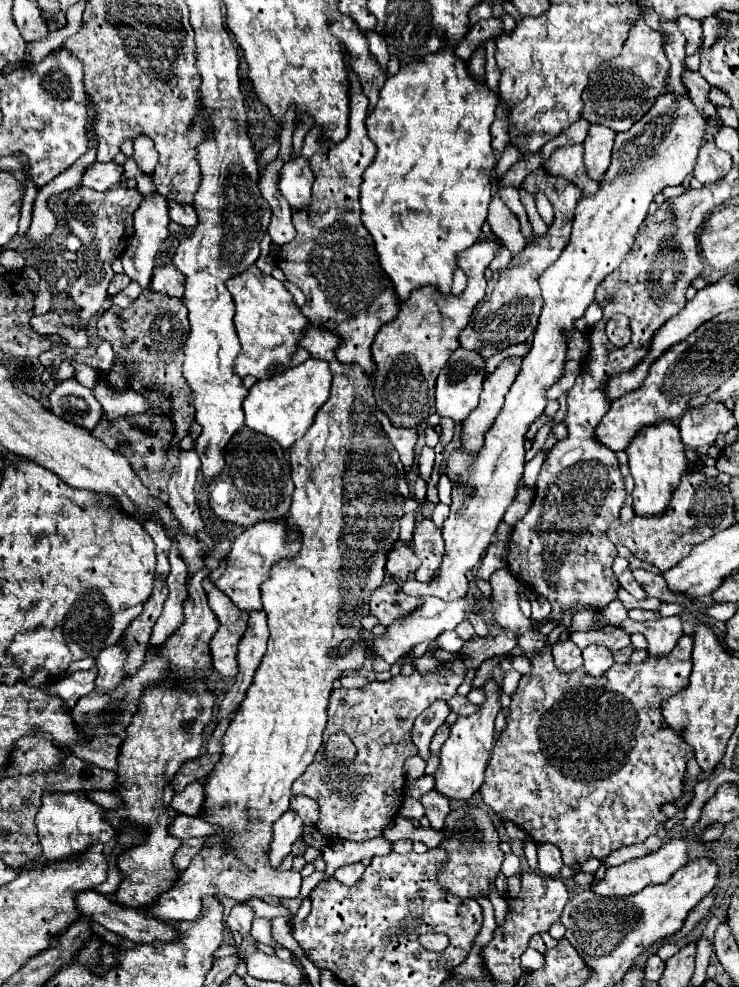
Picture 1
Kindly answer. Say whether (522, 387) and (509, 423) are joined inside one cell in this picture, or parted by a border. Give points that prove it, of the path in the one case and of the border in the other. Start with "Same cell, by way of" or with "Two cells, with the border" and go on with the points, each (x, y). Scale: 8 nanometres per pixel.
Same cell, by way of (528, 397)

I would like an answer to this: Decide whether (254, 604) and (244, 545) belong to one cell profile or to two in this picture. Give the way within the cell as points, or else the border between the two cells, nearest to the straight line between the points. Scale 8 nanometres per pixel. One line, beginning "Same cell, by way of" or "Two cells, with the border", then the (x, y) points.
Same cell, by way of (256, 571)

